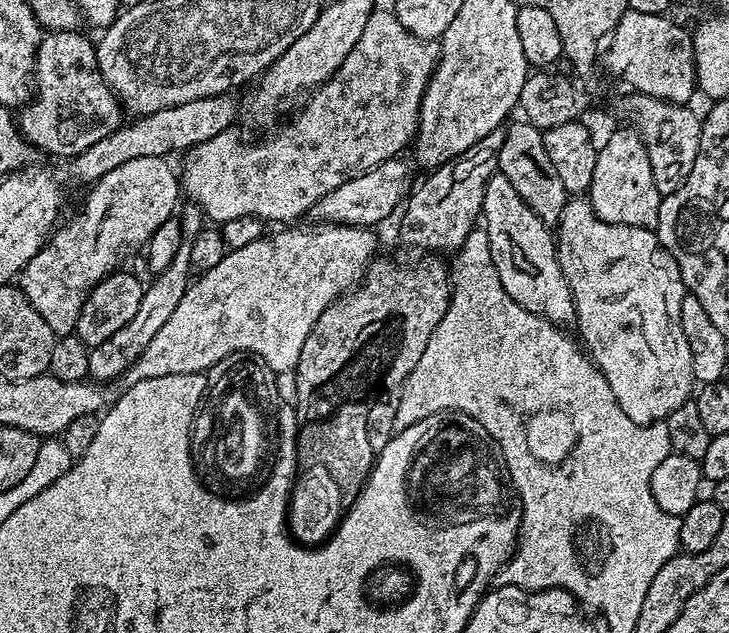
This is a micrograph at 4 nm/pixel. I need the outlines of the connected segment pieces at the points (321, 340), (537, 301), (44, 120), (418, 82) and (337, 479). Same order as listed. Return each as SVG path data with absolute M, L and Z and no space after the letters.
M420 258L417 264L395 264L392 260L380 259L373 259L358 287L335 300L310 330L310 338L306 338L294 369L298 386L296 402L308 400L312 384L320 384L324 376L336 372L336 368L348 360L348 352L368 337L368 324L380 320L384 312L404 312L404 348L400 348L400 356L396 356L388 384L396 388L400 376L407 380L416 370L418 358L422 358L422 350L426 350L426 342L430 342L430 334L434 334L438 322L448 314L450 268L440 258Z
M499 174L486 182L480 211L490 258L494 262L494 270L498 270L502 290L506 290L518 306L536 312L551 324L571 325L576 319L576 307L570 282L566 274L562 274L562 266L556 257L553 229L544 224L542 218L522 202L522 198L518 198L518 190L514 190L514 185Z
M77 30L41 35L36 51L34 95L18 112L21 136L33 149L41 148L52 156L77 156L122 123L122 105L96 68L93 41L82 33Z
M372 11L370 18L366 22L366 30L362 30L362 38L358 38L358 43L355 44L354 50L350 50L350 54L346 54L346 62L342 62L342 66L338 66L336 73L305 99L309 100L305 102L304 109L289 124L282 125L273 136L268 136L265 140L258 141L257 144L251 144L250 141L243 140L236 133L237 129L235 127L231 127L227 128L222 134L218 134L206 142L188 149L183 157L183 160L185 160L184 176L182 172L182 188L186 193L187 199L202 209L209 221L223 222L228 219L242 218L243 215L256 216L263 222L270 222L270 220L299 221L296 220L299 216L307 217L311 213L314 202L318 202L318 198L330 194L330 190L338 190L338 186L342 186L342 182L352 180L358 174L362 174L382 162L399 157L403 153L400 151L407 144L409 147L415 141L416 127L420 121L420 103L424 97L426 86L432 77L432 72L436 69L436 64L440 60L440 46L435 40L423 40L414 34L410 34L410 30L406 30L406 26L402 26L402 22L398 22L395 11L380 11Z
M352 400L349 404L341 404L332 415L305 423L299 429L296 441L296 468L298 480L305 484L304 500L308 503L308 513L300 512L289 515L286 528L293 537L293 541L305 547L320 547L325 540L333 537L338 526L344 521L346 511L345 502L358 498L372 472L374 453L369 441L369 427L367 425L368 404L360 400Z

